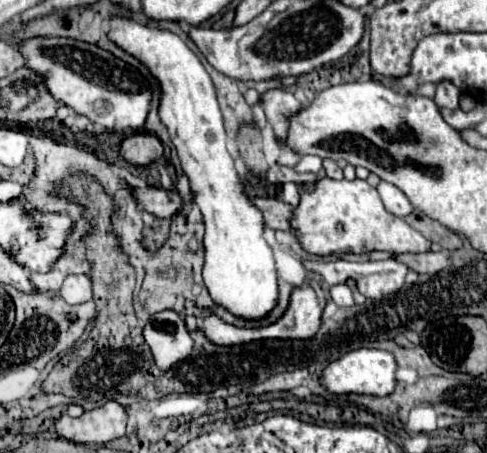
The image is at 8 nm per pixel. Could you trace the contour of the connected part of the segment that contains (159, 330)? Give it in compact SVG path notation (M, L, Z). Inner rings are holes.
M176 311L154 313L144 327L144 339L162 371L168 371L174 363L186 359L194 347L194 339Z

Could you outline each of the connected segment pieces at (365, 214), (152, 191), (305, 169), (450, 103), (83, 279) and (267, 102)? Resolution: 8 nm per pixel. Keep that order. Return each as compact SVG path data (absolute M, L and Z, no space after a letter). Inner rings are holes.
M324 177L318 181L316 191L306 193L300 187L302 201L294 209L292 227L298 231L298 239L302 247L310 255L342 255L342 253L368 253L372 249L386 253L426 253L432 243L412 229L404 219L388 213L380 201L380 195L374 187L370 187L362 179L354 181L334 181ZM342 223L342 231L336 227Z
M146 187L146 189L132 189L132 197L152 215L170 219L178 213L182 213L182 197L178 191L166 191L158 187Z
M304 155L296 165L294 171L296 173L318 173L322 169L322 159L316 155Z
M440 81L440 83L436 83L434 103L438 103L438 107L458 109L458 101L460 101L460 89L458 89L456 85L452 85L450 81Z
M70 275L64 279L60 295L66 299L66 303L86 303L92 299L92 279L86 275Z
M268 91L260 97L260 105L268 117L270 127L274 129L276 139L286 141L288 137L288 127L290 127L290 117L296 115L302 109L302 103L288 91Z

